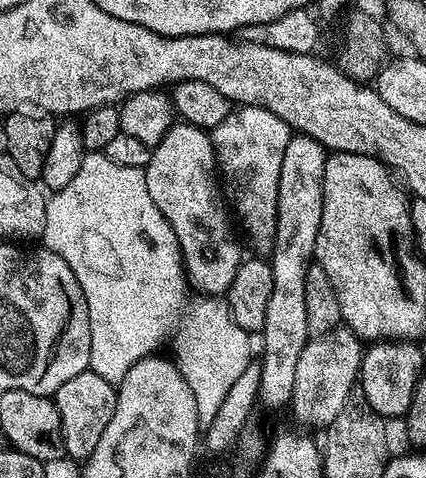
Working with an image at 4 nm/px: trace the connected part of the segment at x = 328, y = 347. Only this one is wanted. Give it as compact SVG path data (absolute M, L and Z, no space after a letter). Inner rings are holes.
M345 326L322 337L311 337L296 364L295 387L290 403L290 410L295 416L319 428L329 426L353 395L352 388L354 386L355 389L361 373L363 353L361 339Z

